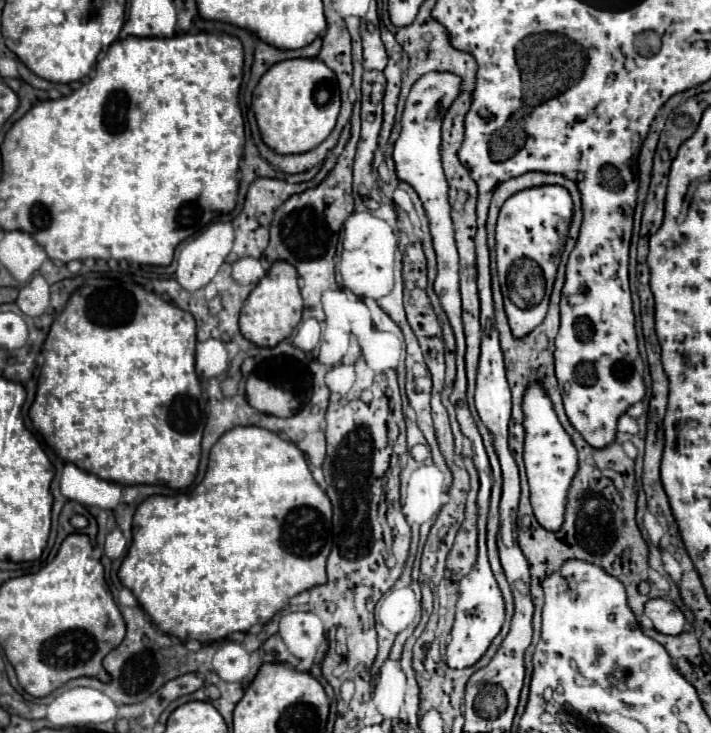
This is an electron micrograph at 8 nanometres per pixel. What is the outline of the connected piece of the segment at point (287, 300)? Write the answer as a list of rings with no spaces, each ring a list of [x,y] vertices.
[[[277,260],[265,278],[257,282],[257,286],[251,290],[249,298],[245,300],[241,308],[241,318],[239,318],[239,328],[241,334],[251,340],[257,346],[277,346],[281,340],[285,340],[291,330],[301,322],[303,314],[303,300],[297,284],[297,268],[285,260]]]

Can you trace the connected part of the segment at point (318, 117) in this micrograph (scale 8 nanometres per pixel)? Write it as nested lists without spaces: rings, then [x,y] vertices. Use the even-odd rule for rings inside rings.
[[[293,58],[273,64],[253,90],[253,112],[267,146],[279,154],[301,154],[319,146],[333,130],[341,108],[335,72],[317,58]]]

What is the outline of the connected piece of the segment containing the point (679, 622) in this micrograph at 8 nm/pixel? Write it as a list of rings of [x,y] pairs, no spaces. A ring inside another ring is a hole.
[[[653,598],[645,604],[645,614],[653,620],[653,626],[661,634],[679,636],[685,628],[683,612],[669,598]]]

